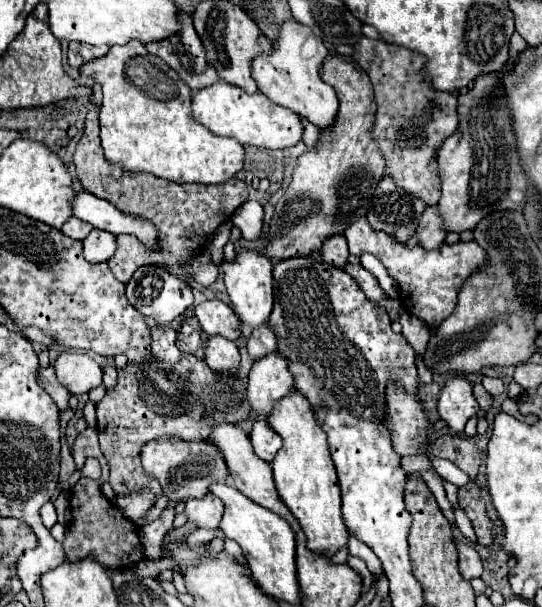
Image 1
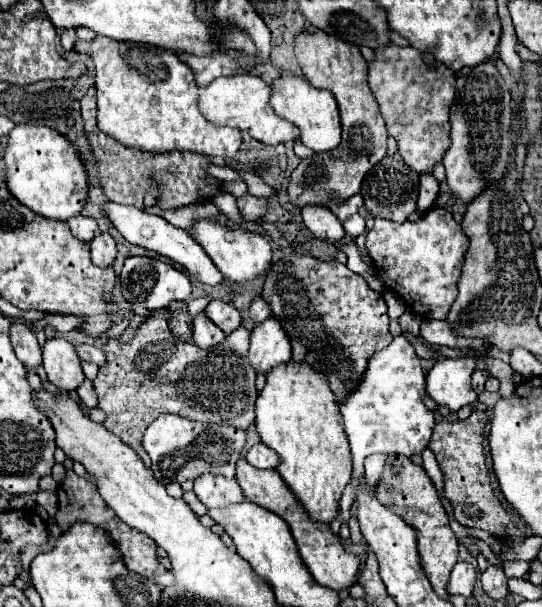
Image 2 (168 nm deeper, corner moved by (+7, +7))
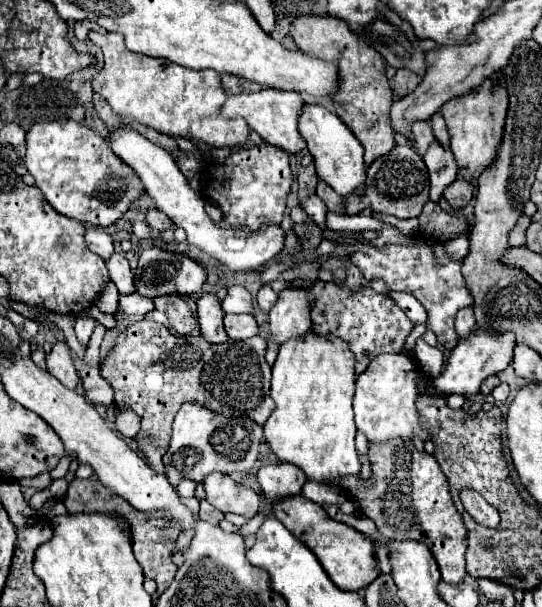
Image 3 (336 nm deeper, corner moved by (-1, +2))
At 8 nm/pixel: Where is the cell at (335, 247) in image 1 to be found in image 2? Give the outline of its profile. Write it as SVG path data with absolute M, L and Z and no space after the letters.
M308 205L302 209L302 219L316 239L336 245L344 237L344 227L330 209Z

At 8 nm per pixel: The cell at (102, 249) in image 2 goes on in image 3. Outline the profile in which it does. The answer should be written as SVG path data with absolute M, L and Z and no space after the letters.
M118 252L112 254L112 258L106 262L106 266L108 266L108 272L110 272L110 280L116 284L120 294L136 292L134 274L132 274L132 268L130 268L128 260L124 258L124 254L118 254Z

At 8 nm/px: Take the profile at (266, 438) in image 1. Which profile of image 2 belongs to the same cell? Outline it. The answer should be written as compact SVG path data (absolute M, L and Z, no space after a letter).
M254 443L248 451L246 451L246 461L258 469L274 469L278 463L278 455L266 447L264 443Z

